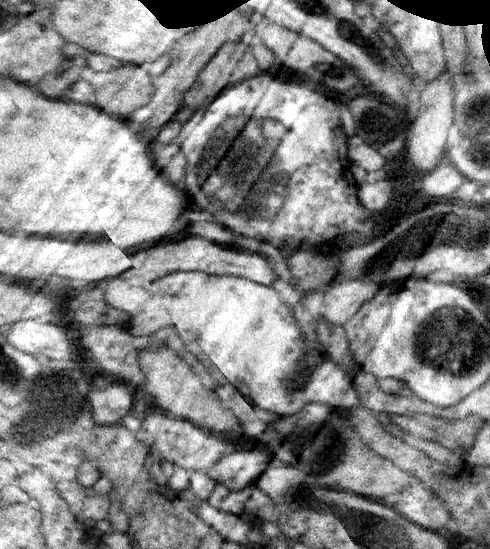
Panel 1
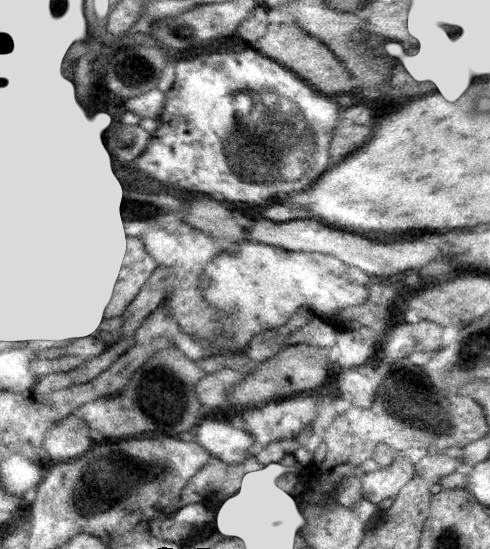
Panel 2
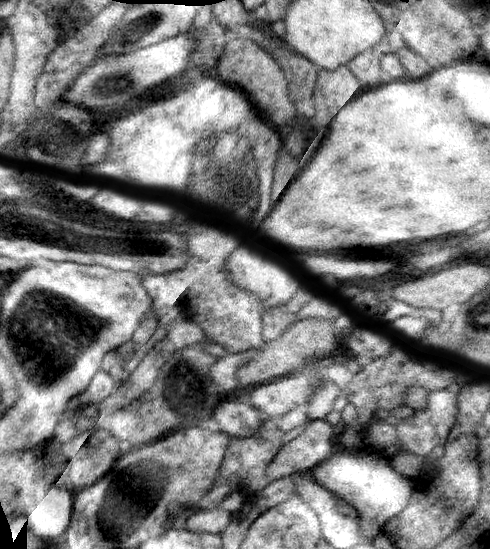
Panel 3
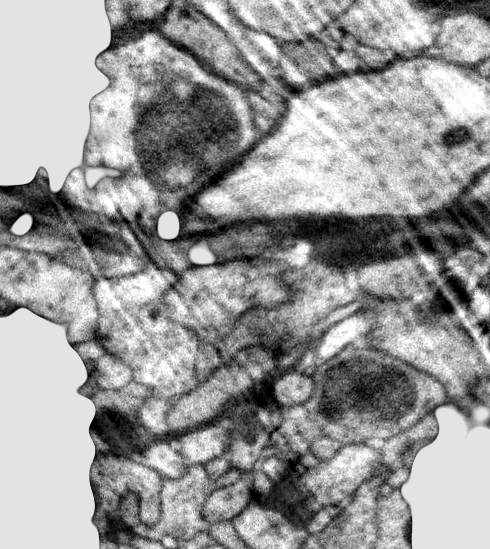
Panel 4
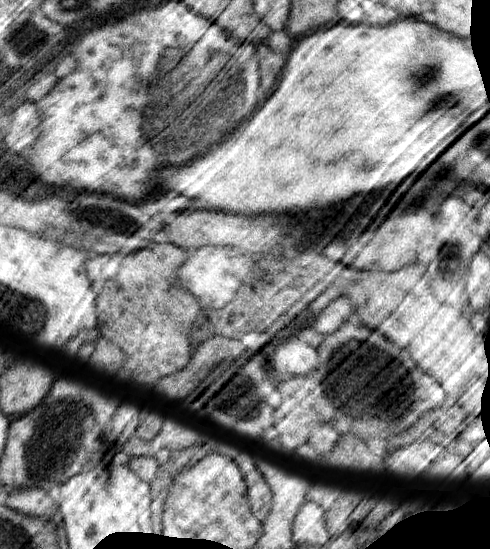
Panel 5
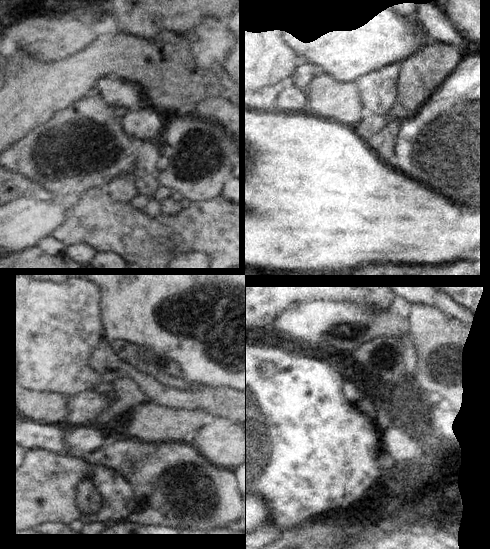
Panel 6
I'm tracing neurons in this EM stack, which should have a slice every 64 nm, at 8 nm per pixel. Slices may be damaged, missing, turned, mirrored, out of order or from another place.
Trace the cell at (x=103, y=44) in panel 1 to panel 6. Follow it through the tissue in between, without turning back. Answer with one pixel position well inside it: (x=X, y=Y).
(x=348, y=39)

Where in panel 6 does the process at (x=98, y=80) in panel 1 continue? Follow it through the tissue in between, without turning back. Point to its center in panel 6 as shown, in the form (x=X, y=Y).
(x=341, y=101)

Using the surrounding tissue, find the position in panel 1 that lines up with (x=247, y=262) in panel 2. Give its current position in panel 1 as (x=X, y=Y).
(x=256, y=309)

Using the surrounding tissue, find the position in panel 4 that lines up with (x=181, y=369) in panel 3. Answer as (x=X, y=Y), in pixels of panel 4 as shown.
(x=114, y=407)

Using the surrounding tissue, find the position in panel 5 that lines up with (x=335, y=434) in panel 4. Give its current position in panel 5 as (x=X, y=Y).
(x=340, y=427)

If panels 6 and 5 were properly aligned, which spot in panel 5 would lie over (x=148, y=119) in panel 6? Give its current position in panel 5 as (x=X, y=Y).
(x=284, y=348)

